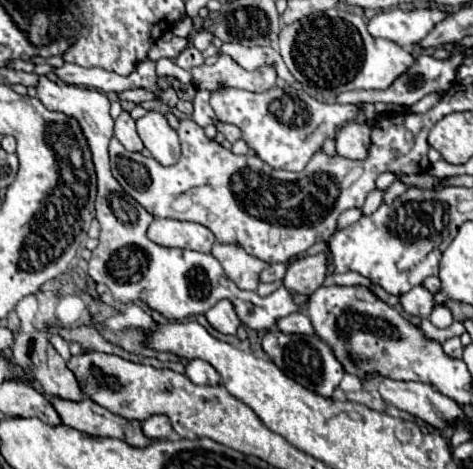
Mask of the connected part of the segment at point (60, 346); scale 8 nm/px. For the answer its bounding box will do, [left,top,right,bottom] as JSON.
[50,335,70,359]

